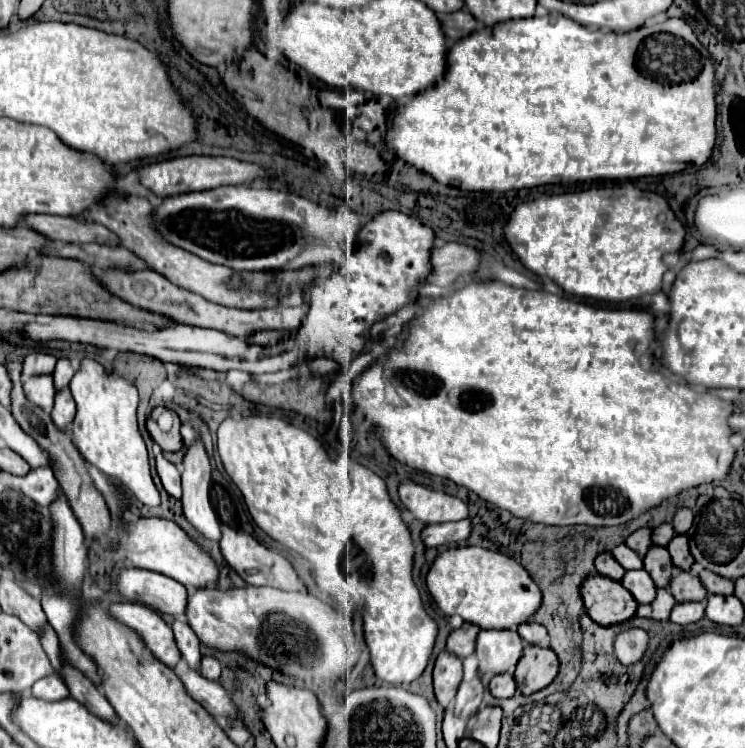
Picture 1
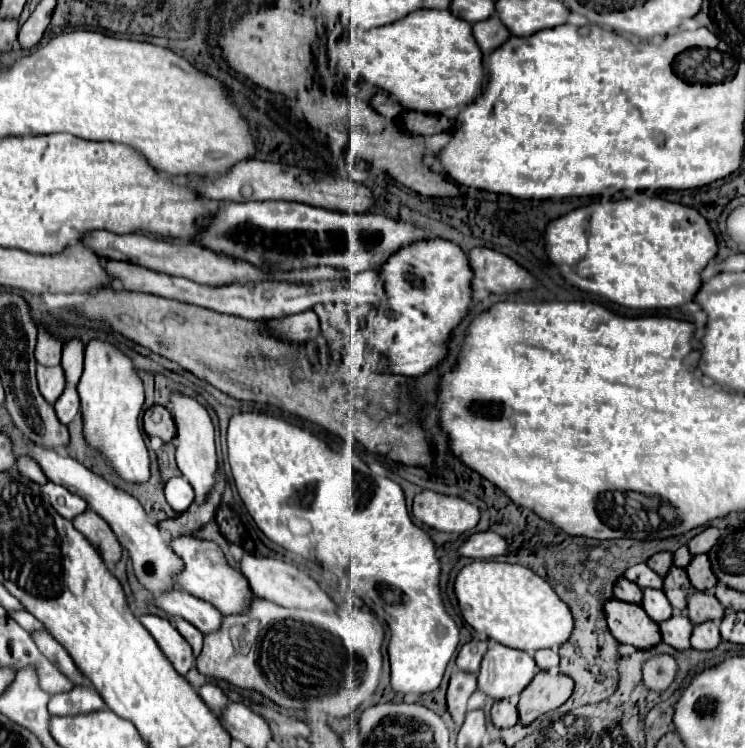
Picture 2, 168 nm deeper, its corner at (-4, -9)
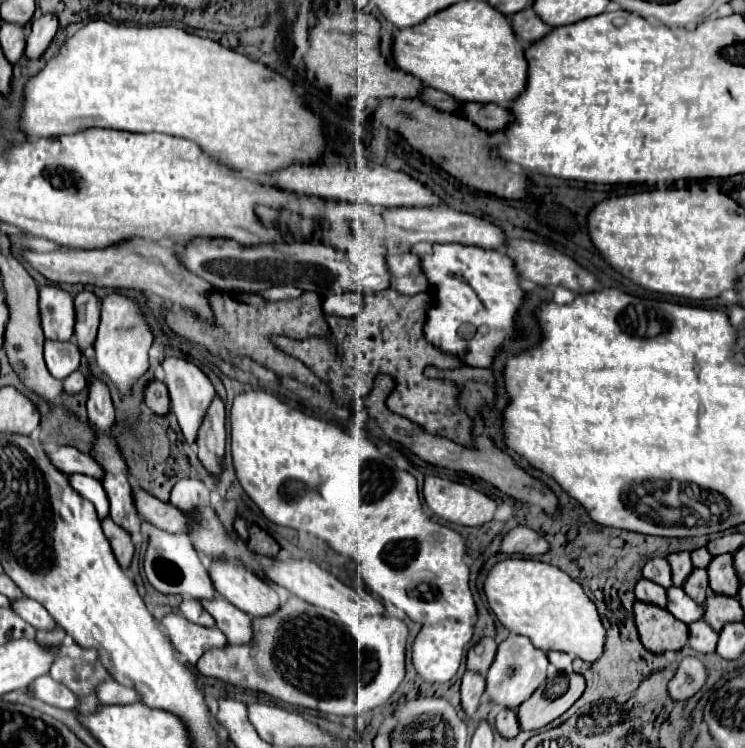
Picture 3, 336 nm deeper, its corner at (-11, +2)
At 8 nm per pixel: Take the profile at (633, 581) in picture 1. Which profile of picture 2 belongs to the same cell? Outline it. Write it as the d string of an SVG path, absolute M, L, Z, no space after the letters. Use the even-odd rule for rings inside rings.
M643 588L643 602L641 602L643 610L647 612L647 616L655 622L667 620L673 614L673 608L669 604L669 600L665 598L663 590L655 590L655 588Z

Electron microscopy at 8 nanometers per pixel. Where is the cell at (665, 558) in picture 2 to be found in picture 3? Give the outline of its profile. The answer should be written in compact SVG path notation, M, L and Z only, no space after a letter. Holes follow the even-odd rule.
M688 551L672 553L672 555L668 555L668 563L672 567L672 581L674 581L674 585L676 587L682 587L684 581L688 579L688 575L694 569L694 565L690 561L690 553Z

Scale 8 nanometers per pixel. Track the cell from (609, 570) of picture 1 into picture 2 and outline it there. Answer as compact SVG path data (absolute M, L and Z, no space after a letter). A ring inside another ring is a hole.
M625 576L617 578L615 586L613 586L613 596L625 602L633 602L633 604L641 604L641 588L635 582L629 582Z

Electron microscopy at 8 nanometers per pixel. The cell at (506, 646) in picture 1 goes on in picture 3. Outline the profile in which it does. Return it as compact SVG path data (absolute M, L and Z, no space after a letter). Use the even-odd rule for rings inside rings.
M510 635L506 641L498 645L496 659L486 675L486 693L498 707L518 711L518 707L546 681L546 677L548 677L546 653L536 649L528 637Z

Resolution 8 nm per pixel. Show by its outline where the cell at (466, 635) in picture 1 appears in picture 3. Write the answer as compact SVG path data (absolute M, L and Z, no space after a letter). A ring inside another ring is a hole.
M490 637L480 639L480 643L476 643L476 645L468 651L468 657L466 657L466 667L468 667L468 671L486 675L486 671L490 669L492 661L494 661L496 647L498 647L498 645L496 645L494 639L490 639Z

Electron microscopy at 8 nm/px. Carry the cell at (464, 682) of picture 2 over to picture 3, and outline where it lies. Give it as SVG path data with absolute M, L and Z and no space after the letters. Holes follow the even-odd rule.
M466 671L464 679L462 679L462 709L466 711L466 715L474 715L480 703L480 697L484 693L486 687L486 679L478 673Z

